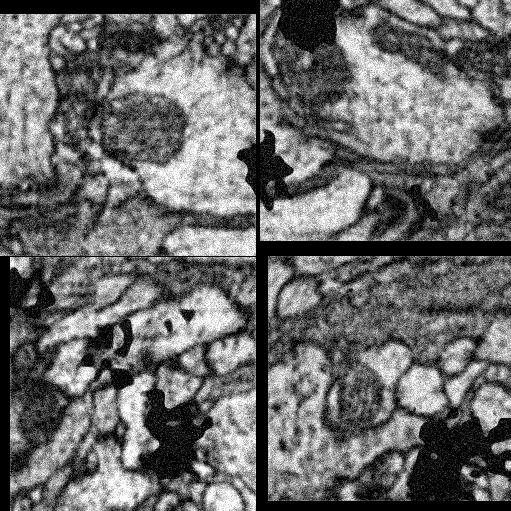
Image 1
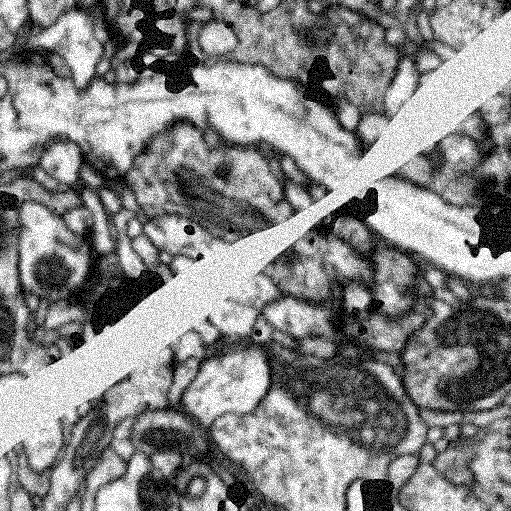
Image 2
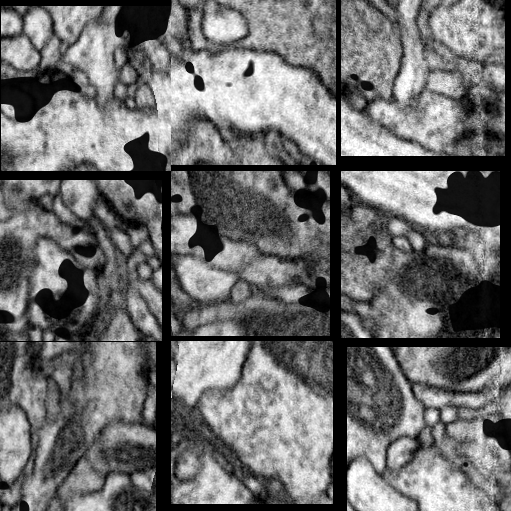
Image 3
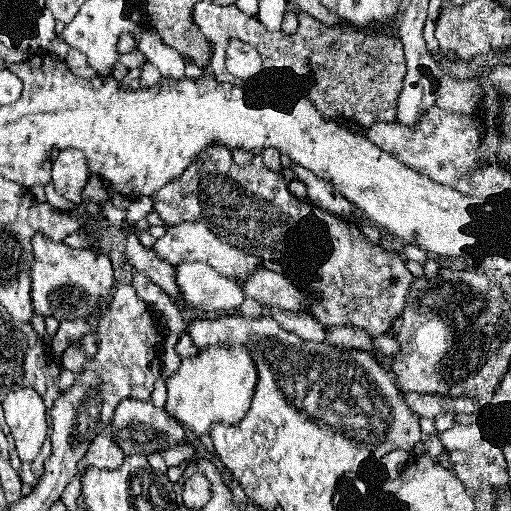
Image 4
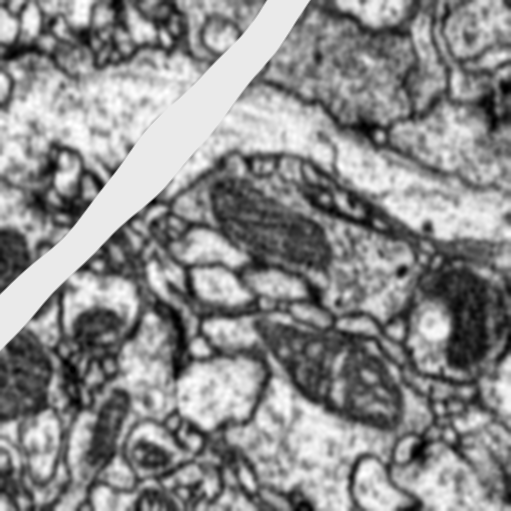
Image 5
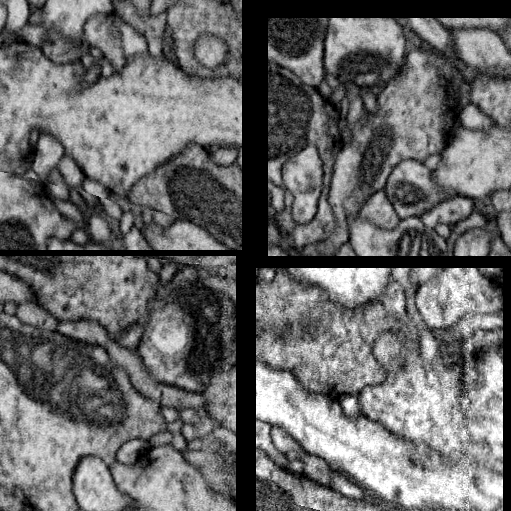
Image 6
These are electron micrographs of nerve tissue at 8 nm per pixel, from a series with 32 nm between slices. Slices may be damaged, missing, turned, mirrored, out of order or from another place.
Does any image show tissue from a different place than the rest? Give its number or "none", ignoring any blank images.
1

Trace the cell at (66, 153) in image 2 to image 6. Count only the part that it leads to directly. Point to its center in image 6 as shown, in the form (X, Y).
(47, 155)

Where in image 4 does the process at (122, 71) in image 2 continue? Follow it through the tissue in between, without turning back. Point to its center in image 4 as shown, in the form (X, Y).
(151, 78)

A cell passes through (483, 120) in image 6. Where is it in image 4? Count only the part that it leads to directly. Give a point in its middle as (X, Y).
(186, 347)

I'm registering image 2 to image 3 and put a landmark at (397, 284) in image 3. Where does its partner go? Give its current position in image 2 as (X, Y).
(439, 334)

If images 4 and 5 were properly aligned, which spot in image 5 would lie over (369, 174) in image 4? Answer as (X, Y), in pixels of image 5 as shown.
(389, 179)

